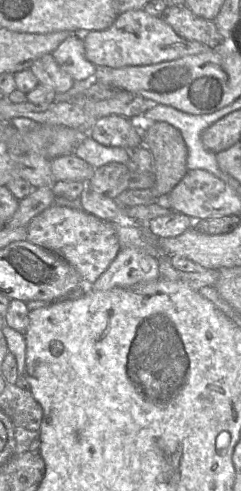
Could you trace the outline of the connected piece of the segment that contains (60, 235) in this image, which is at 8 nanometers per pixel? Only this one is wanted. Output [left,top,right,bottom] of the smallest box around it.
[27,204,120,285]

